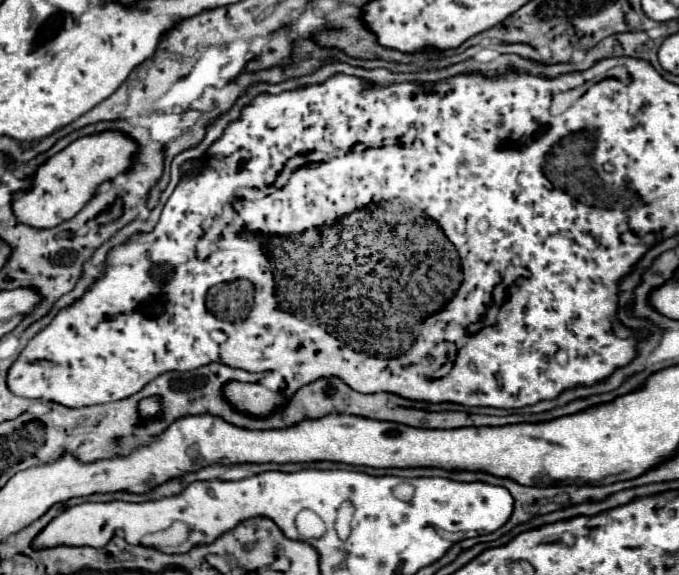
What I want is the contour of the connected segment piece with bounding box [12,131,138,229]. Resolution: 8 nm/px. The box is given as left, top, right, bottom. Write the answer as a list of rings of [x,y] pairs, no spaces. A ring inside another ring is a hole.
[[[102,131],[72,141],[66,149],[52,155],[30,177],[30,189],[12,199],[14,217],[30,227],[46,229],[72,219],[94,195],[96,189],[116,175],[132,169],[132,159],[138,153],[138,143],[120,131]]]

